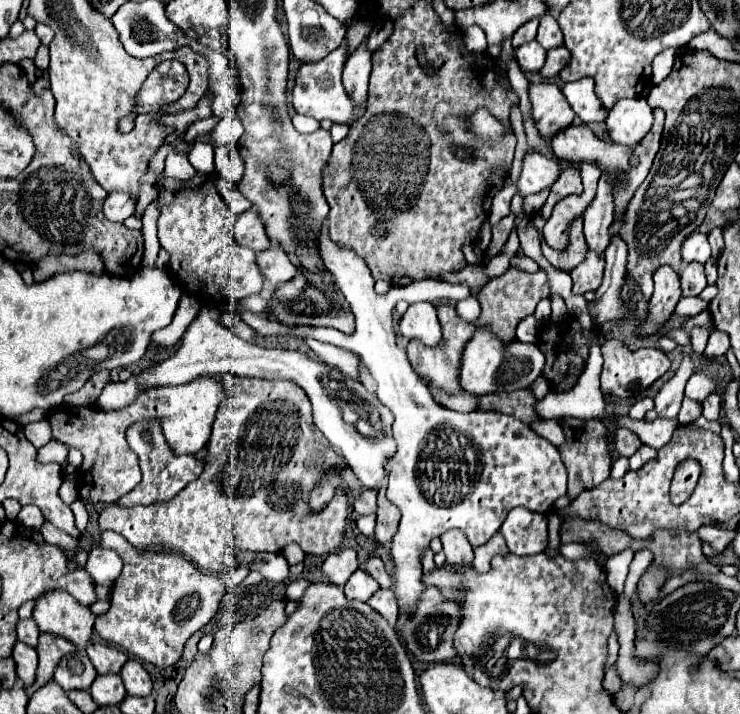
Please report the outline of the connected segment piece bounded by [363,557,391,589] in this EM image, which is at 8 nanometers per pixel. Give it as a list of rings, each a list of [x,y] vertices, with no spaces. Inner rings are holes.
[[[371,557],[371,559],[363,565],[363,569],[379,583],[381,589],[389,589],[389,587],[391,587],[391,577],[389,577],[385,565],[381,565],[379,557]]]

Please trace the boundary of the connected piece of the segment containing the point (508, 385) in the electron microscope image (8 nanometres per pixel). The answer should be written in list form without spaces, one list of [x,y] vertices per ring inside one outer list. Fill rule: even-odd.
[[[489,325],[475,329],[473,337],[465,345],[465,351],[461,355],[461,367],[459,367],[459,385],[465,393],[511,393],[517,389],[529,387],[543,369],[545,355],[539,351],[535,343],[521,343],[513,341],[509,345],[501,345],[501,339],[491,333]]]

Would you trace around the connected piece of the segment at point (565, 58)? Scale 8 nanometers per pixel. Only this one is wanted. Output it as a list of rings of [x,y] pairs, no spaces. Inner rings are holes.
[[[555,47],[551,51],[547,51],[547,59],[545,65],[541,67],[541,75],[543,77],[557,77],[557,73],[561,71],[561,67],[565,67],[569,63],[569,51],[565,47]]]

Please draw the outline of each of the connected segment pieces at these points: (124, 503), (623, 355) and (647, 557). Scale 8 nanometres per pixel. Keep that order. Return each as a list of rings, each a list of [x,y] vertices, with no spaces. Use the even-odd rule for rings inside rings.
[[[151,420],[149,423],[135,423],[133,429],[129,429],[129,433],[127,433],[127,443],[139,455],[139,465],[141,465],[143,479],[133,491],[129,491],[127,495],[117,499],[115,505],[119,505],[119,507],[151,505],[151,503],[157,503],[157,501],[167,501],[167,499],[175,497],[187,483],[191,483],[193,479],[197,479],[203,473],[203,461],[197,461],[195,457],[177,457],[165,445],[165,437],[161,437],[161,423],[157,423],[156,420]],[[146,429],[151,432],[149,441],[141,438],[143,430]]]
[[[611,339],[605,341],[601,347],[605,365],[601,373],[601,391],[607,395],[615,397],[633,397],[641,391],[645,391],[651,383],[655,383],[661,375],[665,375],[671,367],[669,357],[661,349],[639,349],[639,351],[629,351],[623,347],[619,341]]]
[[[637,551],[635,553],[635,559],[633,559],[631,567],[629,567],[629,575],[627,575],[627,581],[625,581],[625,591],[623,591],[625,597],[631,597],[635,593],[635,587],[637,587],[637,581],[641,577],[641,573],[651,563],[653,563],[653,553],[649,553],[649,551]]]

